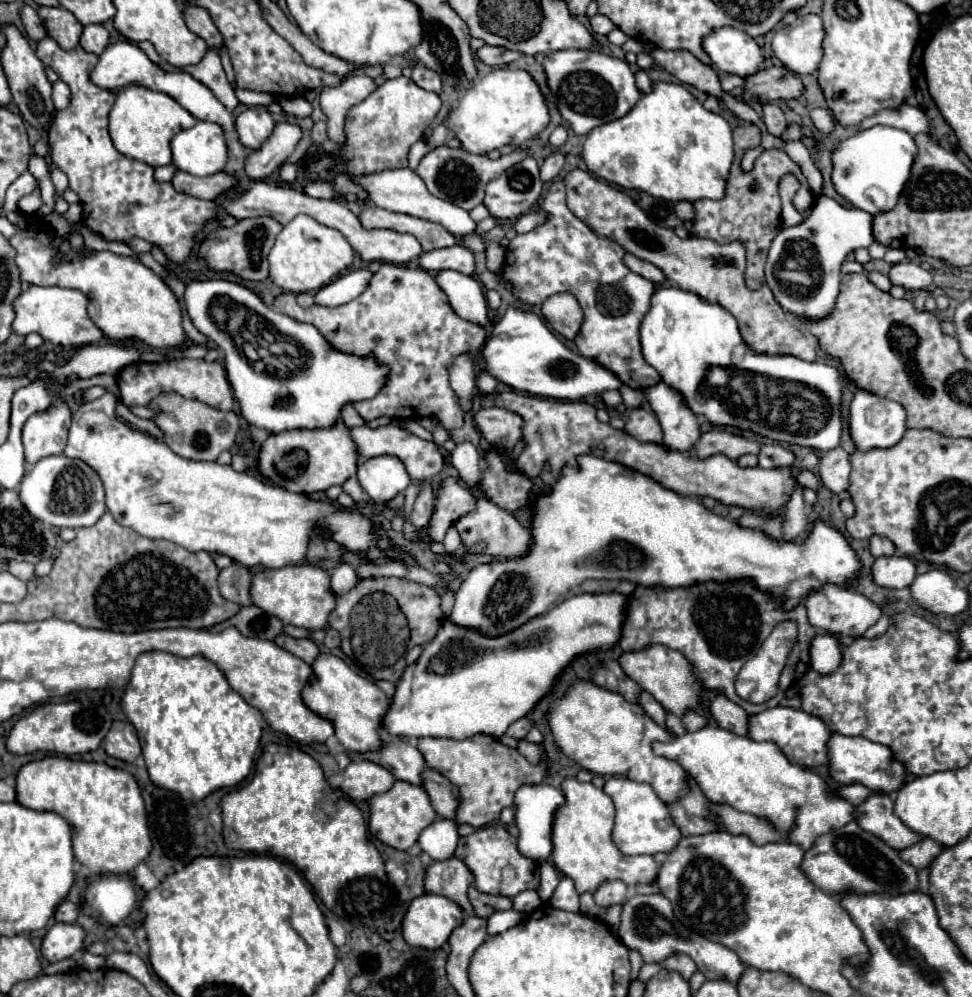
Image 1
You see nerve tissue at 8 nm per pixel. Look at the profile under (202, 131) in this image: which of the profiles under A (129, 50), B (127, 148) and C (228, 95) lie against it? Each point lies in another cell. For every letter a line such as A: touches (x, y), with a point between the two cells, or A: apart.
A: touches (213, 122)
B: touches (175, 135)
C: apart

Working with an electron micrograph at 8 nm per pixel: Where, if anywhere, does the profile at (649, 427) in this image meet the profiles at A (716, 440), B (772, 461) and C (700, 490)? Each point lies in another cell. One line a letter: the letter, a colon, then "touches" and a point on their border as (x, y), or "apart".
A: apart
B: apart
C: touches (640, 440)

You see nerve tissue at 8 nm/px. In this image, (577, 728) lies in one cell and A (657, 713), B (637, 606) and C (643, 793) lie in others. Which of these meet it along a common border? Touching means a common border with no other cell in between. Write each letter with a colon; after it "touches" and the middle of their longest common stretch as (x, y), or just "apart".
A: touches (649, 715)
B: apart
C: touches (641, 782)

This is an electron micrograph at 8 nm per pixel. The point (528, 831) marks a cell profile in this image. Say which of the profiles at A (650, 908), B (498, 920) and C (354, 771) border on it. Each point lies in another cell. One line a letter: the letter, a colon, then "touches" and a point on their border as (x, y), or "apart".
A: apart
B: apart
C: apart

